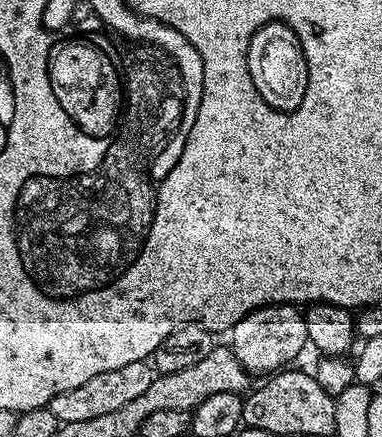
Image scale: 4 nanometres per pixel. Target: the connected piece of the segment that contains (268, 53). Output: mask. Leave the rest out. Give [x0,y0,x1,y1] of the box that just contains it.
[246,20,308,112]

